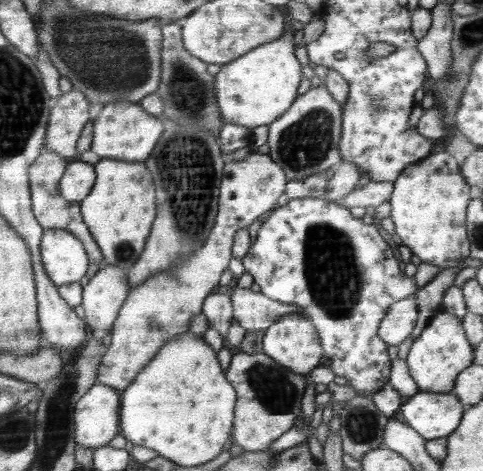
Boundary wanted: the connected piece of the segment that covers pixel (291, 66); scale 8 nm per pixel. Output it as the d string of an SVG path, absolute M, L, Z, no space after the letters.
M284 34L278 40L258 46L236 58L235 62L224 65L224 70L220 70L216 78L225 126L236 124L254 130L260 126L270 126L291 109L297 98L302 74L300 64L294 58L292 38Z

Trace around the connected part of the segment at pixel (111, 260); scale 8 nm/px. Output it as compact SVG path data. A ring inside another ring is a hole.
M100 160L96 168L98 184L81 203L81 212L105 254L106 264L120 266L129 272L147 249L156 222L158 202L154 176L146 162Z

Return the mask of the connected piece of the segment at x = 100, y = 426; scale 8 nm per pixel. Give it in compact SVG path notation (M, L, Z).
M98 383L78 403L77 443L86 448L110 446L122 434L123 395L120 390Z

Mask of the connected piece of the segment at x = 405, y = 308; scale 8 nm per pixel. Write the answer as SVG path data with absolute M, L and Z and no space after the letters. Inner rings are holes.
M415 294L391 306L379 326L379 337L384 343L398 346L410 336L419 318L418 306Z

